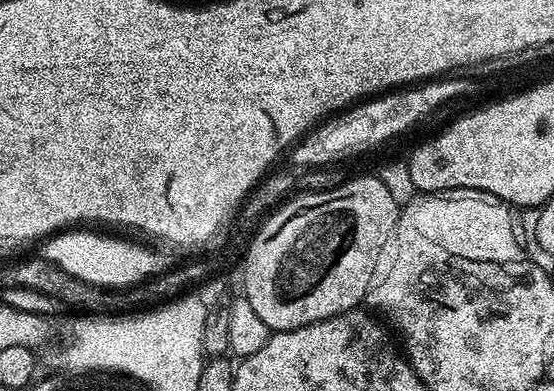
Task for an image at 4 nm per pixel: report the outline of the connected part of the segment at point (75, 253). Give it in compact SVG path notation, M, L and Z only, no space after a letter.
M66 229L48 237L40 249L46 261L95 288L126 289L171 270L176 261L168 251L150 249L124 239L81 229Z

